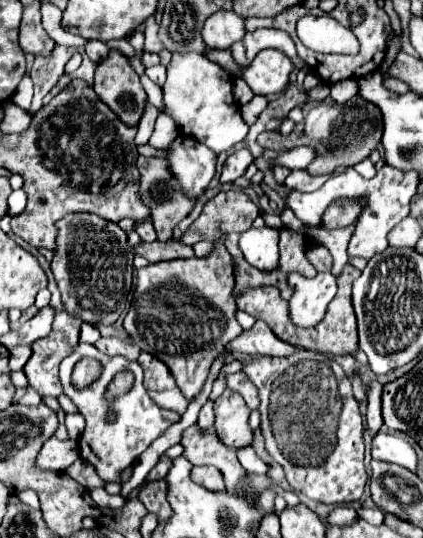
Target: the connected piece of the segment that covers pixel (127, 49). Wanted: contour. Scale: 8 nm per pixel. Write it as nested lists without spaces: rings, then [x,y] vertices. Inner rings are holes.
[[[121,39],[121,40],[111,40],[107,41],[107,46],[109,49],[117,49],[124,53],[126,56],[129,57],[136,57],[140,58],[142,55],[142,51],[136,51],[127,41],[127,39]]]

